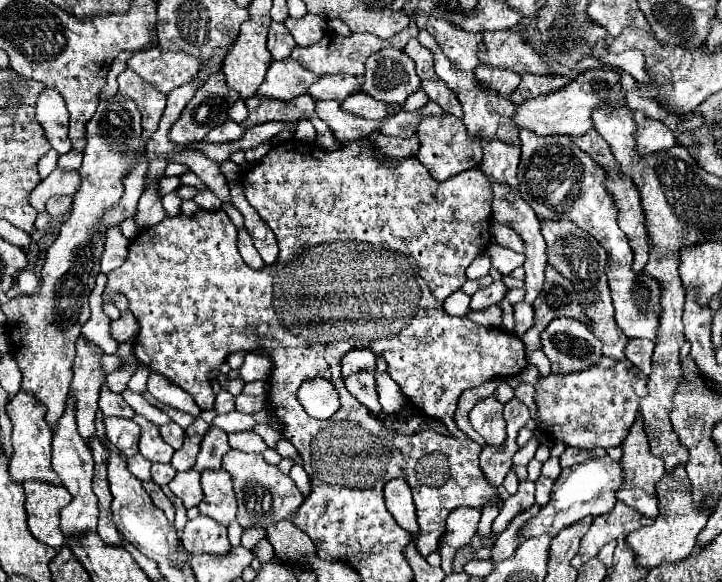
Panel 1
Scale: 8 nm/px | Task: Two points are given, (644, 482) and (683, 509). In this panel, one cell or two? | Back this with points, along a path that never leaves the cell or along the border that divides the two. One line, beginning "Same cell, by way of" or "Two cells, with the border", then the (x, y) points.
Two cells, with the border (654, 520), (659, 517), (659, 496), (656, 494), (656, 484), (659, 483), (666, 473)

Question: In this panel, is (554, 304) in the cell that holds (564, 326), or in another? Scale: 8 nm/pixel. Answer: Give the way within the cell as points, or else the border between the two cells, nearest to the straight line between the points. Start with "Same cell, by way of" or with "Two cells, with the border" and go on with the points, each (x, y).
Two cells, with the border (541, 348), (541, 333), (553, 319), (564, 316), (572, 317), (582, 321), (592, 330)

